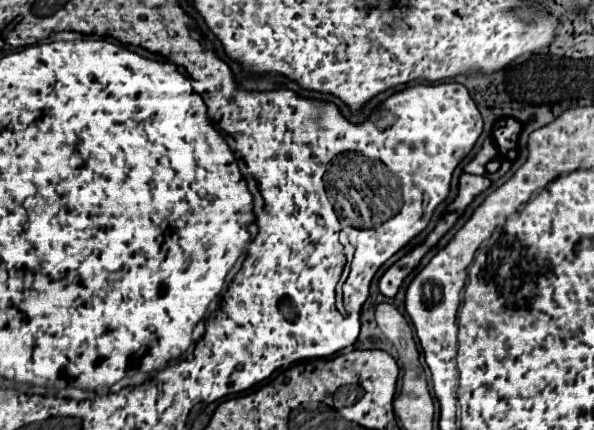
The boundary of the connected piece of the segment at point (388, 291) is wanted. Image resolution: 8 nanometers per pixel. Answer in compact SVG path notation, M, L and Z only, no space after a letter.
M421 244L421 246L413 248L409 254L405 254L399 262L395 262L395 264L383 274L383 278L379 280L379 290L381 290L381 294L387 296L387 298L393 298L393 296L399 292L403 280L405 280L405 278L415 270L415 266L421 262L421 258L425 256L425 252L427 252L427 246Z

